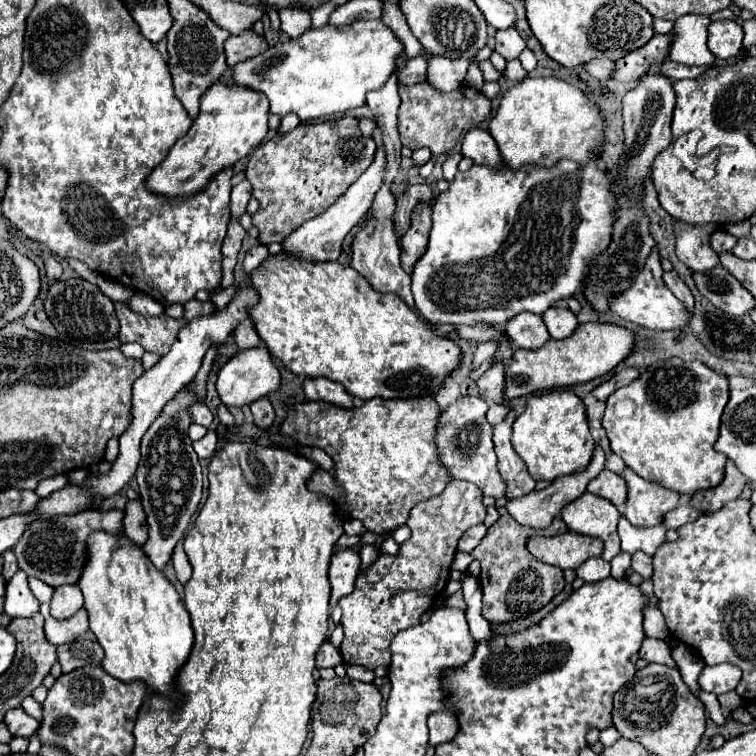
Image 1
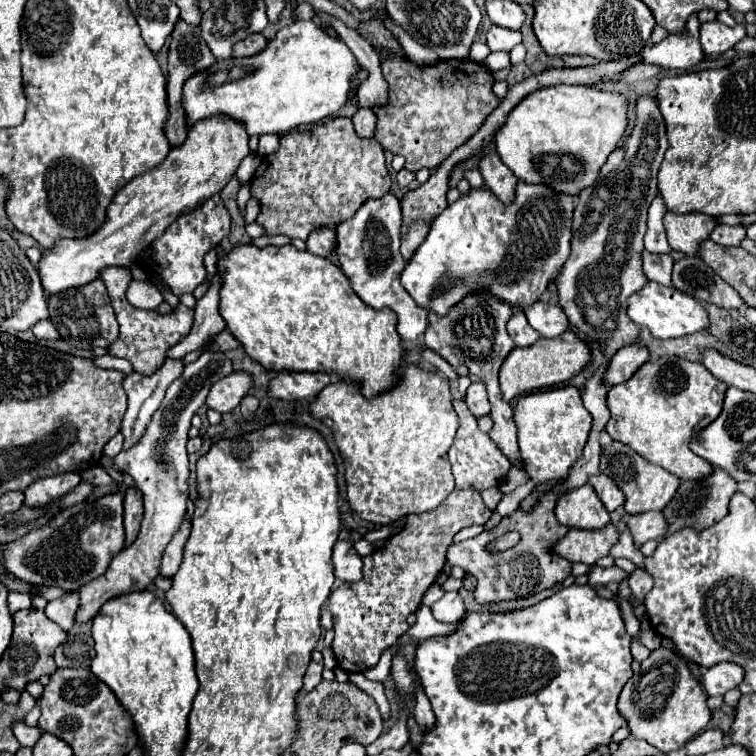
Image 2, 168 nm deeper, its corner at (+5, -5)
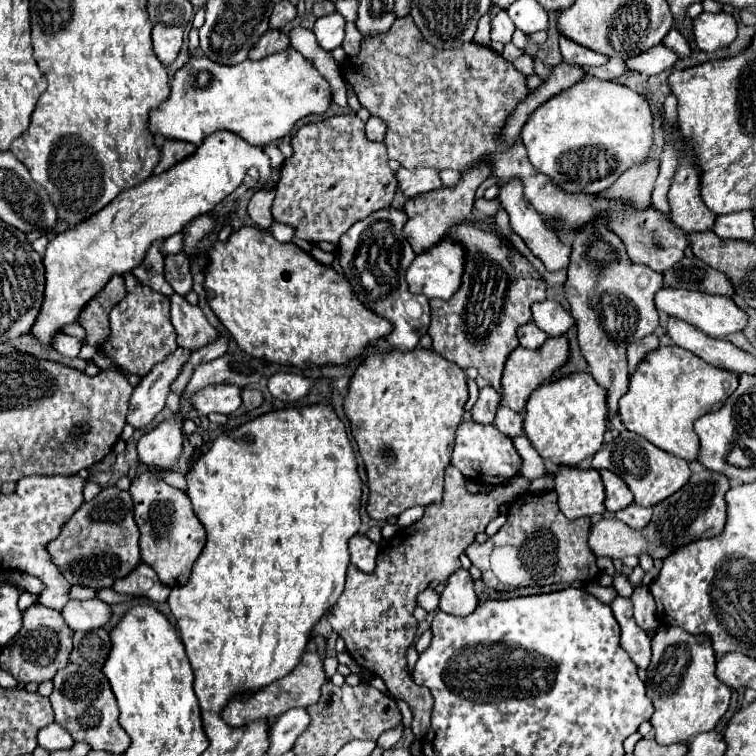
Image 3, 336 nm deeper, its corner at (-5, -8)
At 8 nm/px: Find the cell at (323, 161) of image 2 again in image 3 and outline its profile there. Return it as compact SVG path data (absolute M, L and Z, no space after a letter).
M354 113L304 125L290 143L294 153L280 167L272 215L274 221L290 225L296 237L308 243L338 243L356 221L392 203L398 181L388 165L386 145L368 141L364 123Z

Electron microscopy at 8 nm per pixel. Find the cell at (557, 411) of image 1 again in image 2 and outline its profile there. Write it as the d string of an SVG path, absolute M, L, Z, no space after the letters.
M562 386L554 390L520 396L514 408L514 422L518 426L518 446L526 462L526 472L530 480L528 484L516 488L514 492L503 495L496 507L496 512L500 516L512 514L520 502L534 490L536 484L568 476L570 466L580 458L582 448L586 446L592 426L592 416L582 404L580 390L574 386Z

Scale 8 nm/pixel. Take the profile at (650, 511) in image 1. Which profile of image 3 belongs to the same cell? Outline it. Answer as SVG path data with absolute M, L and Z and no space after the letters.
M622 431L614 441L604 443L604 447L592 457L592 469L602 471L608 469L616 473L634 493L634 501L642 507L654 507L660 501L674 495L680 487L686 485L690 479L690 467L680 457L670 457L668 453L662 453L662 449L650 445L644 437L638 437L636 433Z

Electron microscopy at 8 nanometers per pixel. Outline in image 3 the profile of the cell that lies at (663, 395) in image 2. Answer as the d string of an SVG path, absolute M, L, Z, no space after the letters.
M660 347L648 353L646 359L638 365L638 369L630 375L630 389L620 399L620 419L628 431L646 437L658 449L676 455L688 463L694 463L698 461L700 455L700 443L698 443L698 435L694 433L694 423L702 415L720 409L726 403L726 397L730 397L736 391L736 387L738 387L738 377L734 373L726 369L716 369L682 347Z

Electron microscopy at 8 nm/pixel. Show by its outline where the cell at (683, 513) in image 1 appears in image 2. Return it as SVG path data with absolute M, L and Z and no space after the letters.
M624 512L620 520L628 526L636 548L640 548L644 542L652 538L660 538L666 532L666 520L660 512L644 512L644 514Z

